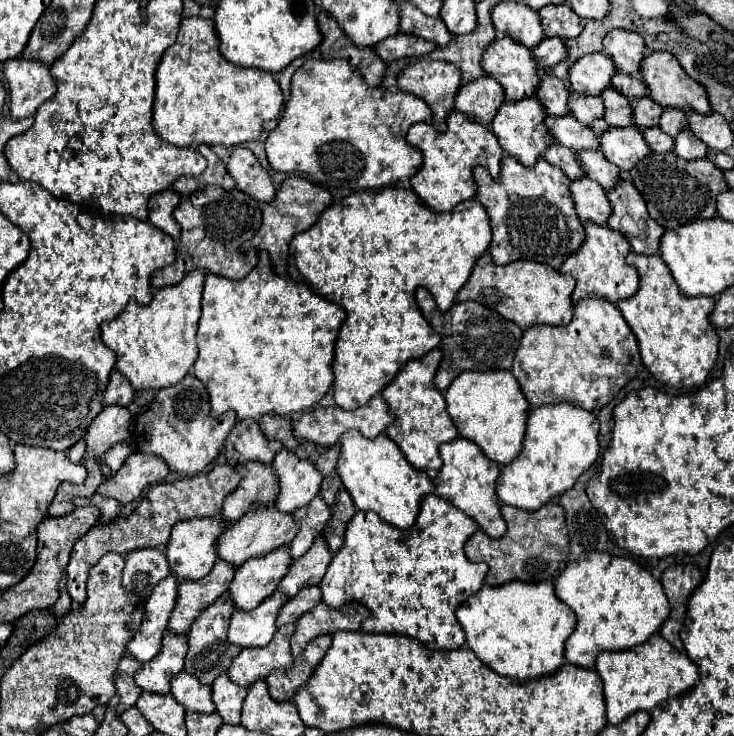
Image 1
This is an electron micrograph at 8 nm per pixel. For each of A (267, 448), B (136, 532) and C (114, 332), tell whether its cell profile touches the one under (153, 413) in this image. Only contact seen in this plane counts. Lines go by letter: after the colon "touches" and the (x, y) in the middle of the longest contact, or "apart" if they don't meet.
A: touches (228, 434)
B: touches (195, 474)
C: touches (173, 383)

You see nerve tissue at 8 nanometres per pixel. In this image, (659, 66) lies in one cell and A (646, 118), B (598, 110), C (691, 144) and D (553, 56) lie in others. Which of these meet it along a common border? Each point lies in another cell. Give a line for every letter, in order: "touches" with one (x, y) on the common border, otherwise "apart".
A: touches (655, 101)
B: apart
C: apart
D: apart

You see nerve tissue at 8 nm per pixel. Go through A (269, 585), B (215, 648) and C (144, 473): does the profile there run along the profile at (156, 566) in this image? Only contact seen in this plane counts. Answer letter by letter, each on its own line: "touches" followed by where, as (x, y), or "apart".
A: apart
B: apart
C: apart

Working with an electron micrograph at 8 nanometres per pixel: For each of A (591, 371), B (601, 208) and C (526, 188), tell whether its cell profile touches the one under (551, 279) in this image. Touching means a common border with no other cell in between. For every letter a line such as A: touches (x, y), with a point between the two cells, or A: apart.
A: touches (553, 325)
B: apart
C: touches (522, 259)

